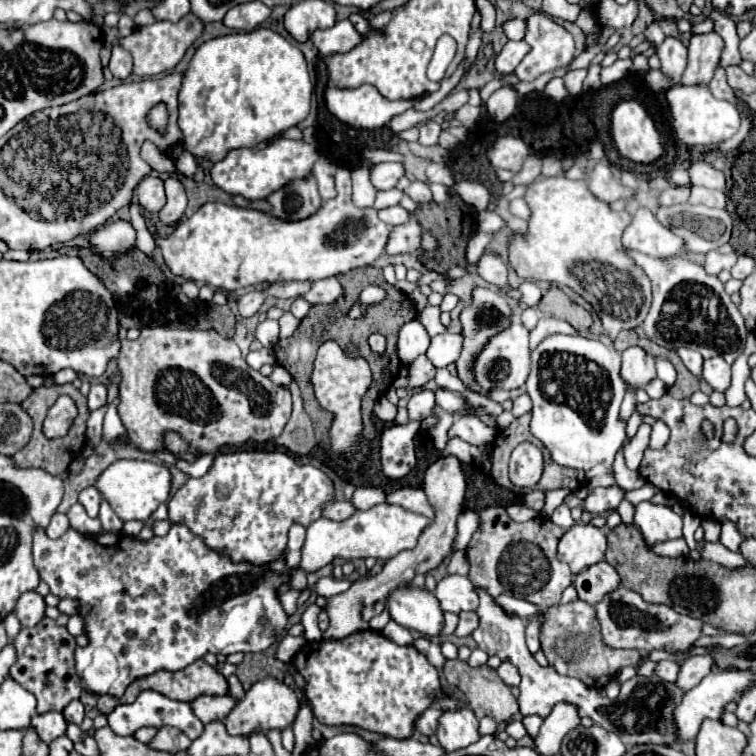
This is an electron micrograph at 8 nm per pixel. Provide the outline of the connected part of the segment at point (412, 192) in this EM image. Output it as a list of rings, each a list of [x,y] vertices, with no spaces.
[[[411,181],[411,185],[409,185],[403,193],[409,195],[415,203],[429,203],[429,201],[431,201],[429,185],[423,183],[423,181]]]

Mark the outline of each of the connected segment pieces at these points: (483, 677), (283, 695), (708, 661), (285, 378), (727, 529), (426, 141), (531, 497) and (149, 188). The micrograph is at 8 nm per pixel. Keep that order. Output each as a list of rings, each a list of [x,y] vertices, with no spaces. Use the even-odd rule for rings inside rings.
[[[449,659],[445,661],[445,667],[443,667],[443,675],[445,675],[445,681],[449,685],[455,685],[457,689],[463,691],[463,695],[467,697],[467,703],[469,707],[473,709],[473,713],[481,719],[485,715],[493,717],[497,723],[505,723],[509,719],[513,719],[517,713],[519,713],[519,705],[517,705],[517,699],[511,695],[511,689],[501,681],[501,677],[497,675],[495,669],[491,669],[489,665],[481,665],[477,669],[469,667],[465,661],[459,661],[459,659]]]
[[[263,677],[263,679],[259,679],[259,681],[255,681],[251,685],[251,689],[245,693],[245,697],[227,715],[225,727],[227,727],[229,735],[247,737],[247,735],[251,735],[251,731],[255,727],[261,727],[261,731],[267,733],[269,729],[285,729],[285,727],[289,727],[293,723],[297,711],[299,711],[299,699],[297,699],[295,691],[277,677]]]
[[[709,645],[709,651],[707,653],[693,655],[693,657],[689,657],[683,663],[683,667],[679,671],[679,679],[675,683],[677,687],[689,691],[689,689],[693,689],[711,671],[711,665],[715,663],[715,655],[711,653],[711,649],[713,649],[713,645]]]
[[[281,365],[275,367],[275,371],[273,371],[273,375],[271,375],[271,381],[273,381],[275,385],[283,387],[283,389],[289,389],[289,387],[291,387],[291,375],[289,375]]]
[[[723,523],[721,525],[721,535],[719,535],[719,543],[725,545],[725,547],[732,551],[738,552],[739,547],[743,541],[743,538],[739,538],[739,533],[737,533],[737,527],[733,523]]]
[[[435,121],[423,123],[423,125],[419,127],[419,131],[421,131],[421,137],[419,137],[419,143],[421,143],[421,145],[437,145],[441,127],[439,127]]]
[[[531,491],[527,497],[525,497],[525,505],[535,509],[535,511],[541,511],[543,509],[543,503],[545,503],[545,493],[543,491]]]
[[[145,177],[139,181],[135,187],[135,195],[141,203],[141,207],[149,213],[159,213],[165,205],[165,189],[163,189],[163,179],[159,177]]]

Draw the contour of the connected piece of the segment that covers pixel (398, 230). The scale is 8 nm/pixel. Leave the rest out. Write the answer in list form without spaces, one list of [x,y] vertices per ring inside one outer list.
[[[413,217],[409,223],[405,223],[401,227],[395,227],[391,231],[391,237],[389,237],[389,243],[387,243],[387,255],[419,251],[423,233],[425,233],[425,229],[417,221],[417,217]]]

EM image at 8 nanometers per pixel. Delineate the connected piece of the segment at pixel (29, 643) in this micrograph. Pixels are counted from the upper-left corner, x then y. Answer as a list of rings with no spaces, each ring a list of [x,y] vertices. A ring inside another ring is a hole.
[[[43,617],[35,627],[21,629],[19,635],[13,639],[13,645],[17,649],[17,663],[11,667],[9,675],[27,691],[39,691],[33,693],[37,699],[39,715],[47,711],[63,711],[69,701],[79,699],[81,683],[79,675],[75,673],[75,659],[73,659],[77,643],[75,637],[69,635],[67,627],[59,627],[53,619]]]

